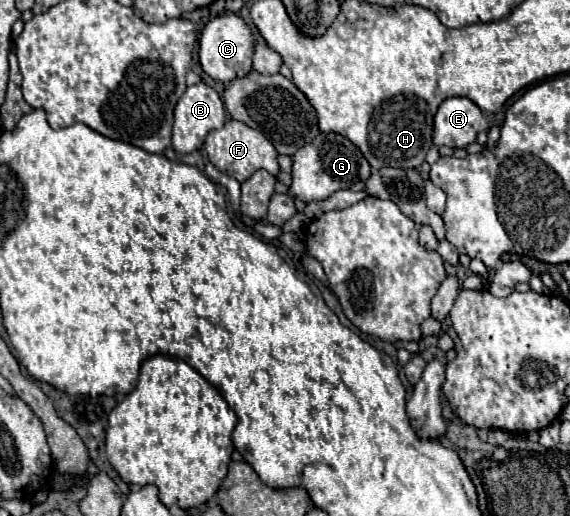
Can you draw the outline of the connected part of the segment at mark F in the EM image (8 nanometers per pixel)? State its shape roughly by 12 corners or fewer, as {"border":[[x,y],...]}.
{"border":[[226,121],[210,131],[210,163],[240,183],[258,169],[280,171],[260,131]]}

